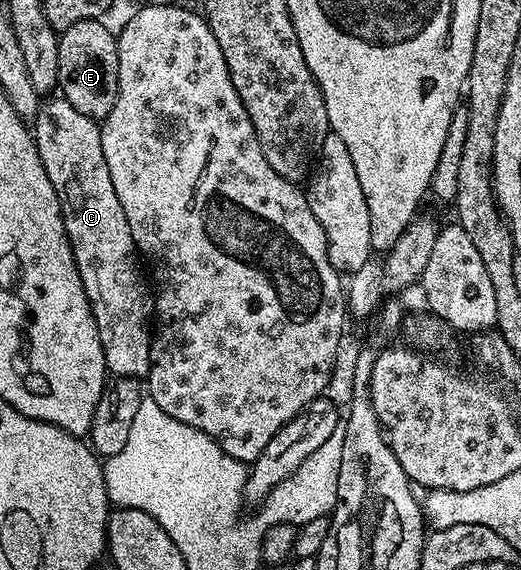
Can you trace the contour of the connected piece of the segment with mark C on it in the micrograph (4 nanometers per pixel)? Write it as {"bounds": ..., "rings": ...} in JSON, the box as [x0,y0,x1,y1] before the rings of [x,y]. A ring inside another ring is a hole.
{"bounds":[31,95,153,378],"rings":[[[60,95],[49,100],[31,123],[33,142],[37,144],[43,171],[47,171],[47,179],[51,179],[61,201],[73,258],[99,327],[106,370],[113,377],[148,378],[149,348],[153,342],[151,289],[148,284],[141,285],[131,226],[115,196],[107,159],[103,159],[100,124],[75,111]]]}

